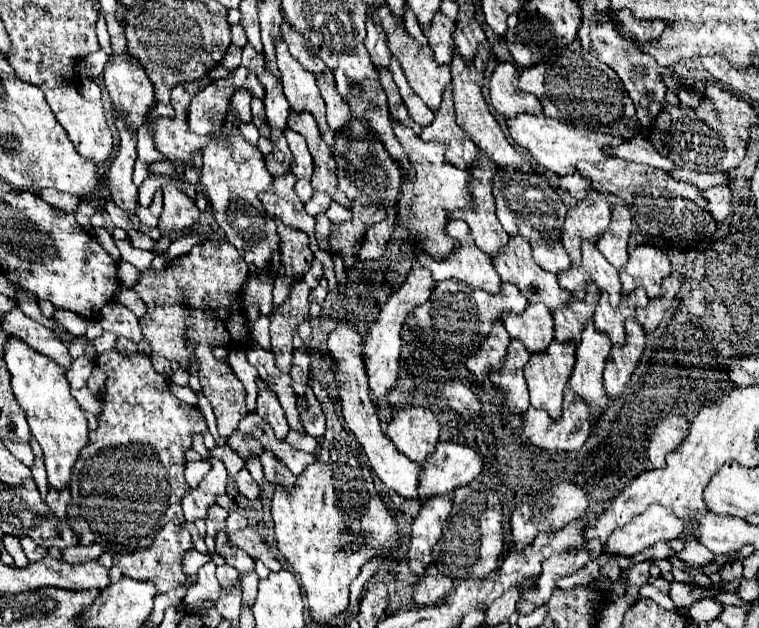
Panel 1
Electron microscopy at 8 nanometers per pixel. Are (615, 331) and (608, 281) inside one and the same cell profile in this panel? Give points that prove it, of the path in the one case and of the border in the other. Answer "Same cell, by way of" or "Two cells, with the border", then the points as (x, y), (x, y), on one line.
Two cells, with the border (599, 291), (607, 292), (609, 303), (611, 304), (611, 307), (613, 307), (613, 309), (618, 309), (620, 307), (620, 304), (624, 297)

